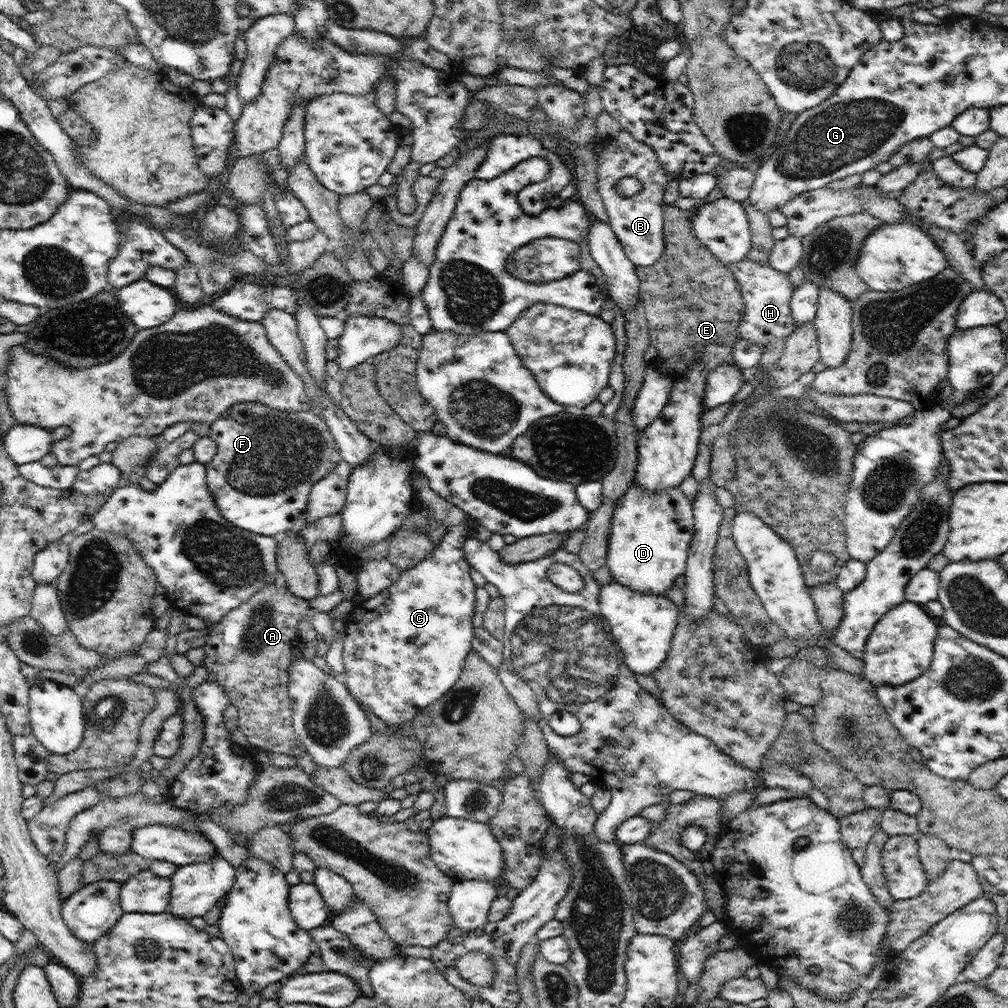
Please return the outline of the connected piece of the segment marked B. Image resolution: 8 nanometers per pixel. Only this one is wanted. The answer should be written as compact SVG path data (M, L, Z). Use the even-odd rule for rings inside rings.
M620 130L616 138L602 139L602 151L597 156L597 189L608 214L609 225L622 243L625 255L634 265L652 266L665 249L664 186L674 178L660 164L656 151L648 144L638 142L630 132ZM631 176L642 183L642 190L631 197L618 194L616 184L621 178Z

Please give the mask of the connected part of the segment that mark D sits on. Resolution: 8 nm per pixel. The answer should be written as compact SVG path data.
M634 480L612 517L607 566L613 582L636 592L666 595L676 577L685 572L694 523L693 504L679 486L649 492Z

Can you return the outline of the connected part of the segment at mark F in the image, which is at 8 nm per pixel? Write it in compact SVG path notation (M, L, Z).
M272 409L266 417L251 424L220 418L210 425L209 437L217 444L217 453L205 464L205 468L208 488L213 494L217 511L238 528L275 538L306 524L311 488L342 460L325 421L312 409L299 414L298 411Z

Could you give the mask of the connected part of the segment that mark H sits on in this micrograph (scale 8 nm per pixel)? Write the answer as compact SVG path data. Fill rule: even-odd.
M744 259L728 264L728 268L738 281L745 304L744 318L740 321L740 338L756 342L761 347L774 343L776 338L790 337L797 324L791 311L791 296L794 289L787 273L778 272L769 263Z

